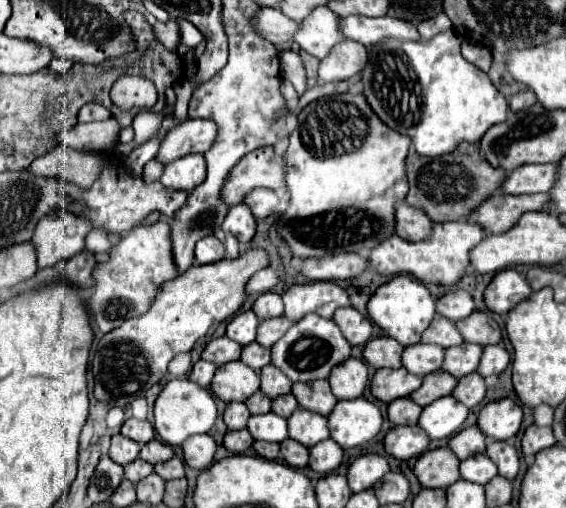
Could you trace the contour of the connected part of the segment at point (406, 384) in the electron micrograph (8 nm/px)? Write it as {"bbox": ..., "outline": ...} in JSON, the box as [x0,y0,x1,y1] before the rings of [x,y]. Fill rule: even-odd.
{"bbox":[371,367,421,403],"outline":[[[405,367],[399,369],[379,369],[371,381],[371,393],[385,403],[401,397],[409,397],[411,391],[419,389],[421,377],[411,375]]]}

